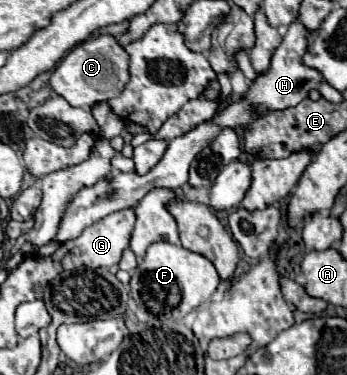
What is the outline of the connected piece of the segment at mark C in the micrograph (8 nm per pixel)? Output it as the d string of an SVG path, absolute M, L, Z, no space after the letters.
M98 35L76 45L56 67L50 77L50 87L54 93L64 97L72 107L92 107L100 101L110 101L118 97L128 79L128 53L118 45L112 35Z

